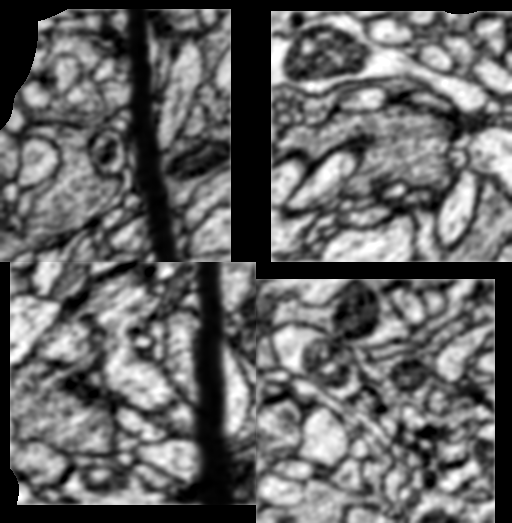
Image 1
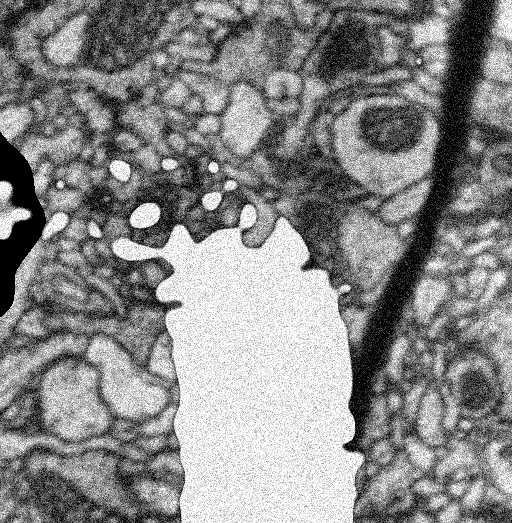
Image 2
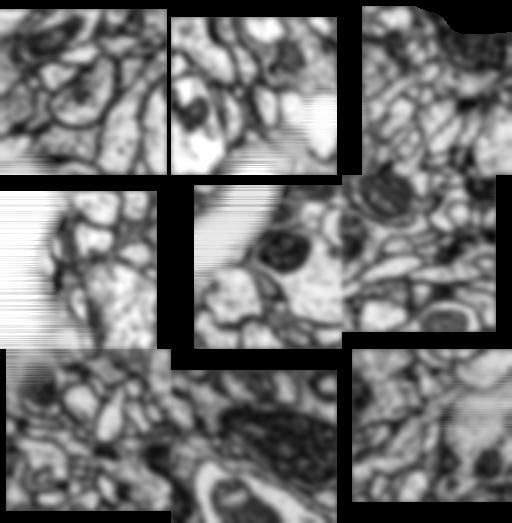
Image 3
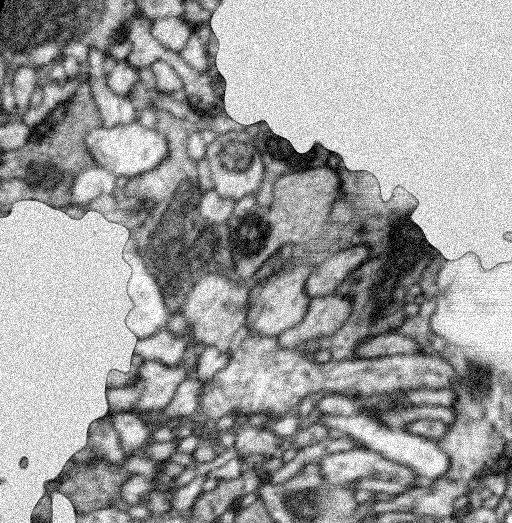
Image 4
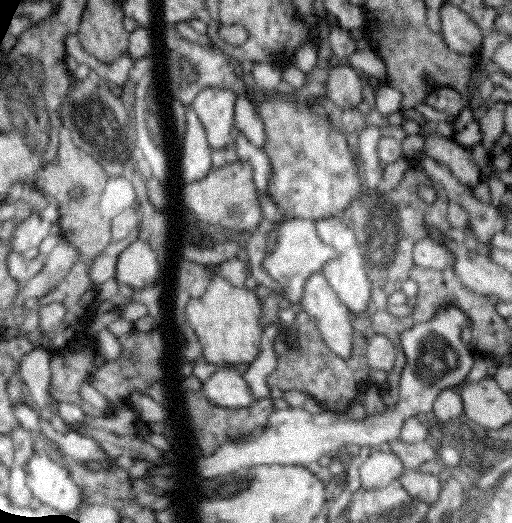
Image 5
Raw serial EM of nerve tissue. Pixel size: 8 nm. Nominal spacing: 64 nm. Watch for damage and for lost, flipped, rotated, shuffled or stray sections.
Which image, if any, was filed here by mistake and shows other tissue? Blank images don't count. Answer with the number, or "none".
none

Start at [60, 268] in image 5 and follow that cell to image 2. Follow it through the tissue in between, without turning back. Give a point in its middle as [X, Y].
[206, 54]

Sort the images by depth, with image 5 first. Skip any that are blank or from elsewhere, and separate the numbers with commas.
5, 1, 2, 4, 3

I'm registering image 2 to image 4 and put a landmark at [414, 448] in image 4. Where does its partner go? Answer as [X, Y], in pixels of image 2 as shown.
[410, 440]

